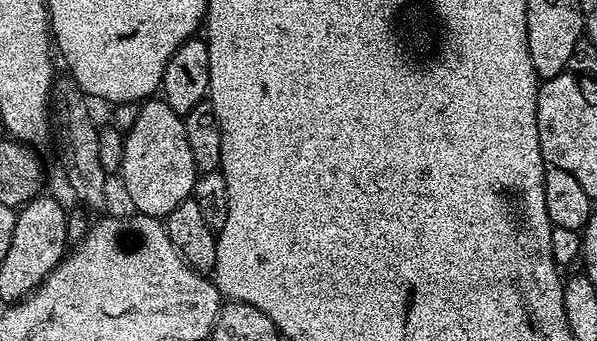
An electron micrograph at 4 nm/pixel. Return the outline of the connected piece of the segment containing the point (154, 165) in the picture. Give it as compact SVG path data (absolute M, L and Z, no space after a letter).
M162 97L144 101L137 112L133 128L125 132L124 162L121 169L127 198L136 206L140 215L166 219L177 204L192 197L197 171L193 164L193 152L189 152L189 140L185 137L183 115L173 112Z

